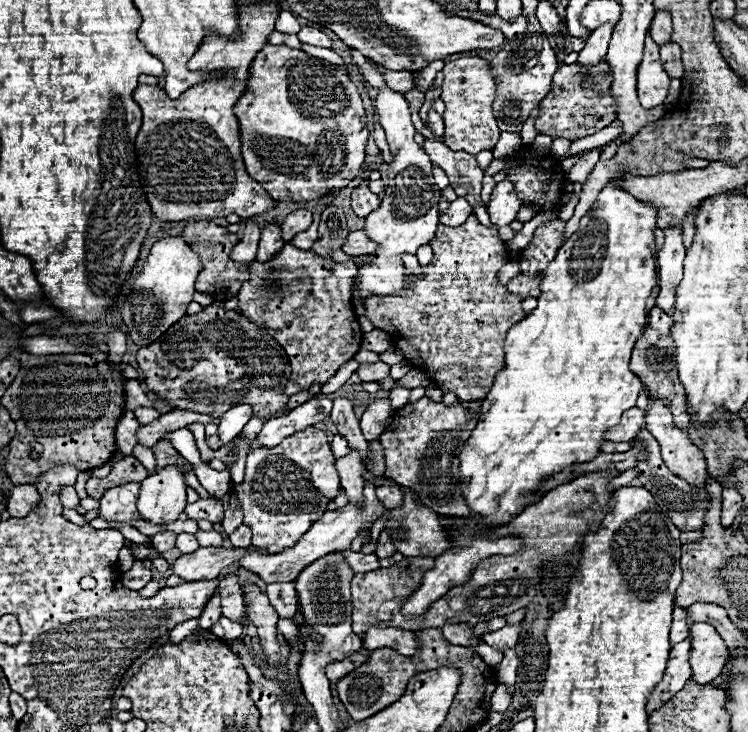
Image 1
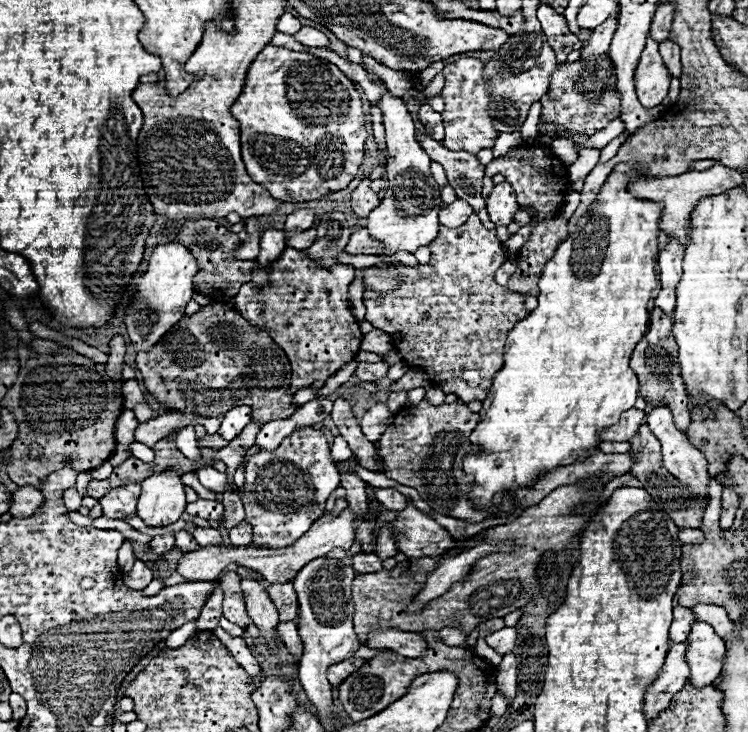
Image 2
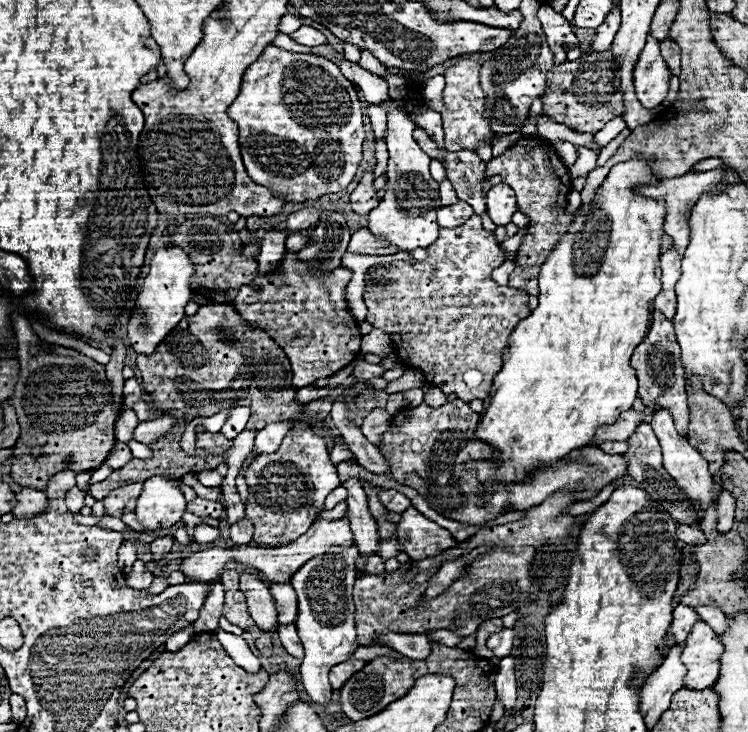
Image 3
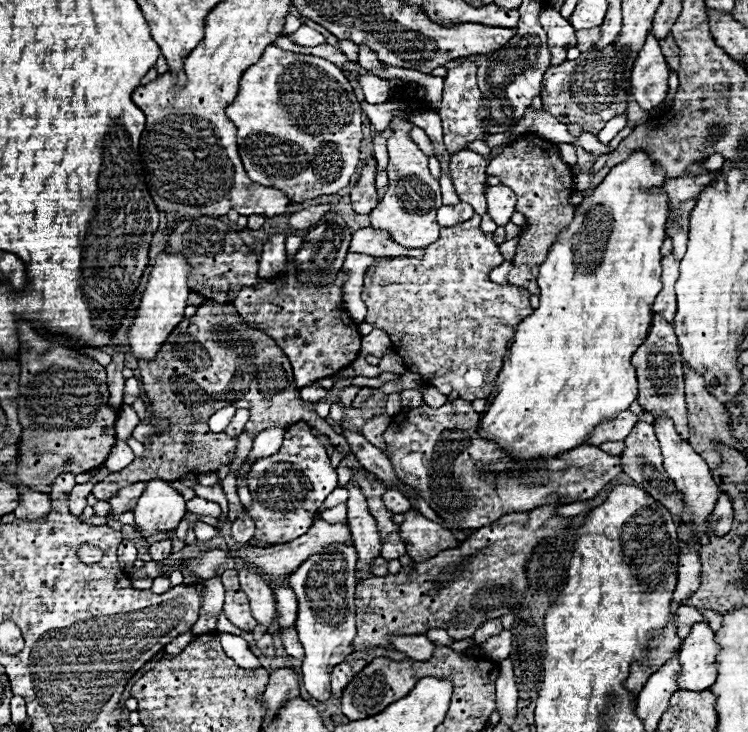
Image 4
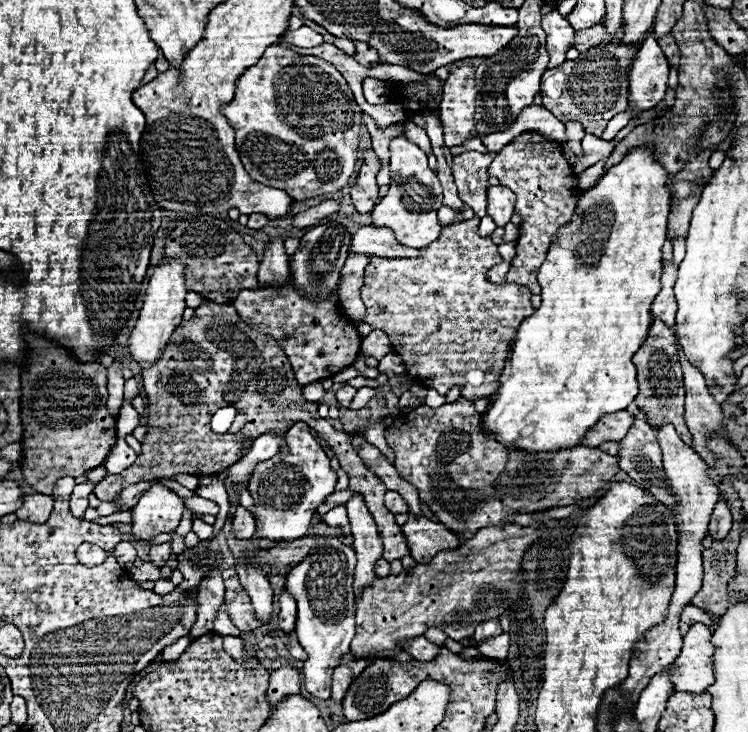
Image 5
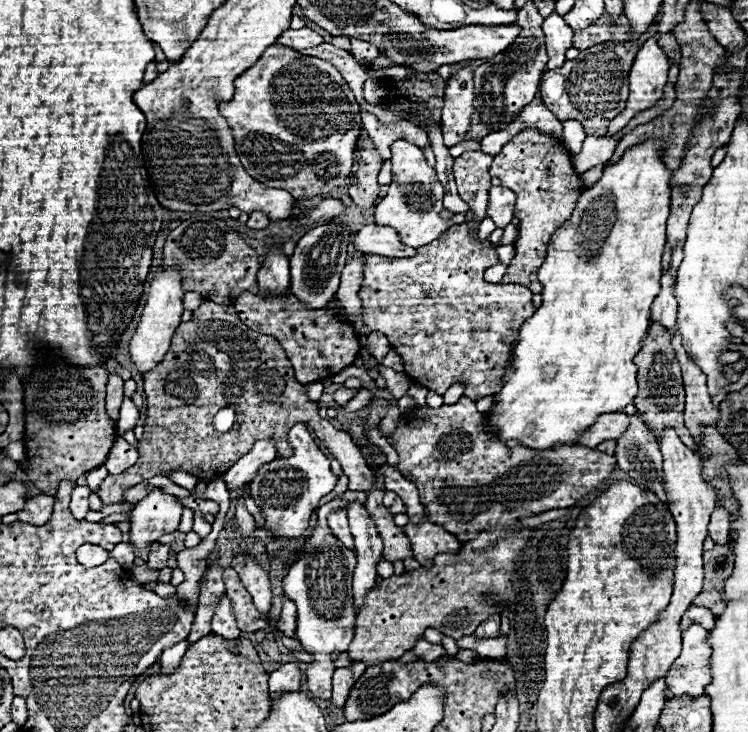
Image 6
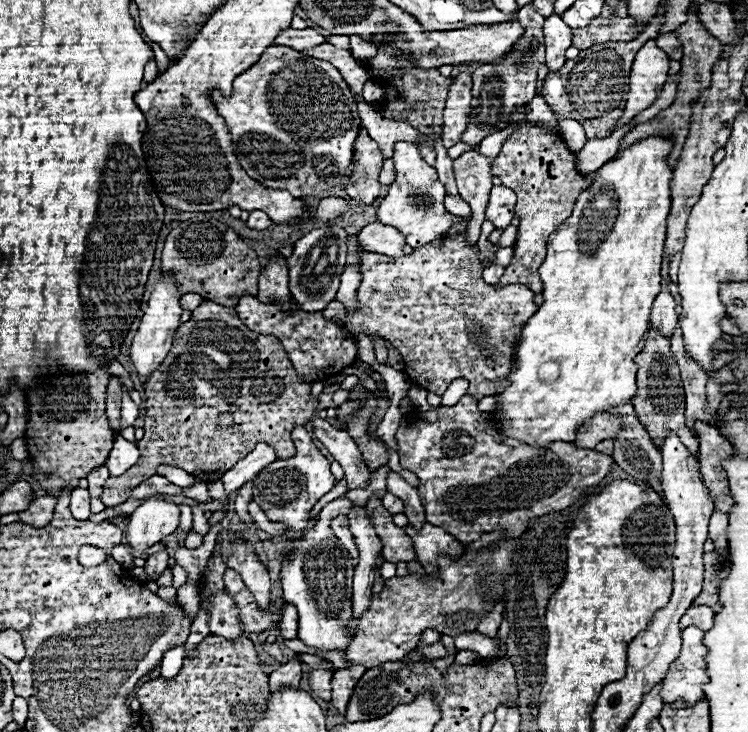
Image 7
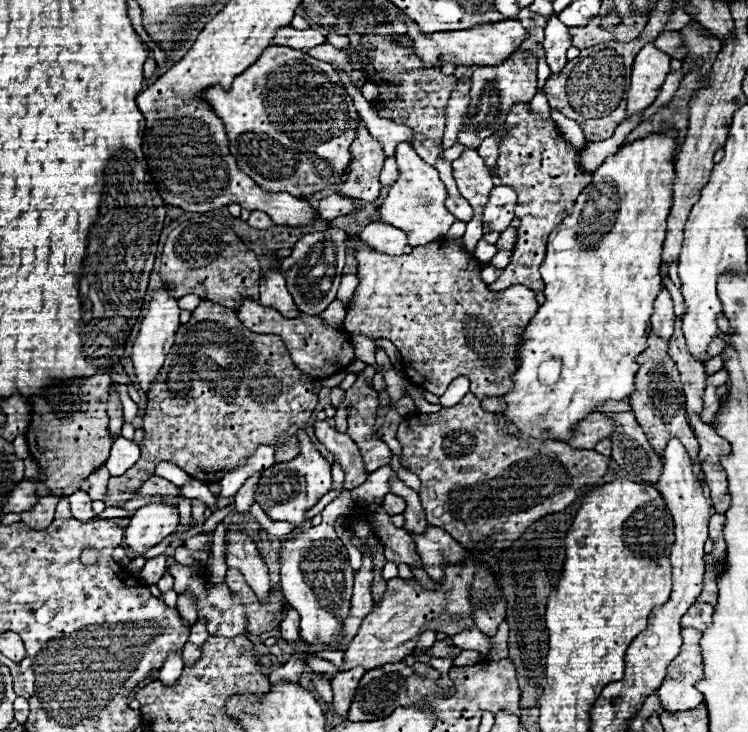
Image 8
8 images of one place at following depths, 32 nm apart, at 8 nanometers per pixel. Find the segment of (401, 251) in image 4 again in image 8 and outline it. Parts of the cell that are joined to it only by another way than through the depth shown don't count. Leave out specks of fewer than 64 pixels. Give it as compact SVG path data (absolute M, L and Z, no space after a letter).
M372 222L364 228L360 238L374 246L378 252L386 252L390 256L402 256L410 254L412 246L408 244L408 236L400 228L392 228L384 222Z

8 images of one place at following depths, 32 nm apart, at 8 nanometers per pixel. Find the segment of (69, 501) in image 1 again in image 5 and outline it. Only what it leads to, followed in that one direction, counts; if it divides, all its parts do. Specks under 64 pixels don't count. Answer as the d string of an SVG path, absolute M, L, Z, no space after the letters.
M76 484L74 492L70 496L70 512L76 518L84 518L84 512L88 508L88 494L92 492L90 484Z

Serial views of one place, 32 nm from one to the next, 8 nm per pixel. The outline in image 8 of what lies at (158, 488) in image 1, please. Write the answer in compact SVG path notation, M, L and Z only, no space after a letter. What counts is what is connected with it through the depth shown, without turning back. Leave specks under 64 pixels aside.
M162 502L148 504L136 510L124 532L124 544L132 554L142 556L166 536L174 534L178 526L178 510Z

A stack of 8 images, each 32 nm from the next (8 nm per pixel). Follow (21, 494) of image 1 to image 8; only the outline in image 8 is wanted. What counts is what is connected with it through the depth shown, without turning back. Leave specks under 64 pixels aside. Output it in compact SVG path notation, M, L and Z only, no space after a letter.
M42 496L40 502L28 510L28 512L22 512L22 522L28 524L30 528L34 530L44 530L52 524L54 520L54 510L56 510L56 504L58 504L58 496Z

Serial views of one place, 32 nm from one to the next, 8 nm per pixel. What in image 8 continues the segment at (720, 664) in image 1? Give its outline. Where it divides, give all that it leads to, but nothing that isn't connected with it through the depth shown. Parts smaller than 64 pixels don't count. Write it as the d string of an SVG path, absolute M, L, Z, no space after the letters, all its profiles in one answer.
M694 628L682 630L682 648L680 654L672 660L668 666L666 678L662 686L658 688L658 698L662 704L662 710L676 714L686 710L696 710L704 696L696 690L694 682L702 680L702 652L700 652L700 638L702 632Z

